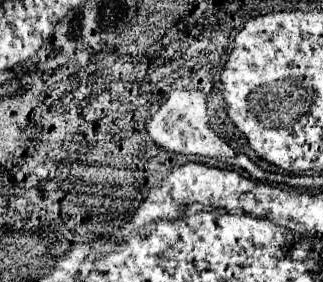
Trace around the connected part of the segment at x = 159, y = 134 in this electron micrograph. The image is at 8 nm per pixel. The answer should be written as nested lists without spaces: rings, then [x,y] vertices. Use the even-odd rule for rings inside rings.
[[[173,90],[167,98],[167,102],[155,112],[155,116],[147,122],[147,134],[151,138],[151,142],[167,152],[175,152],[175,154],[185,154],[185,156],[205,156],[205,158],[215,158],[219,162],[223,162],[225,166],[237,168],[247,172],[251,178],[255,180],[265,180],[265,182],[275,182],[275,184],[283,184],[279,182],[285,174],[271,174],[271,172],[263,172],[259,166],[255,166],[247,156],[237,154],[231,150],[231,146],[227,142],[223,142],[209,126],[209,116],[207,116],[207,106],[205,106],[205,96],[203,92],[195,92],[195,90]]]

